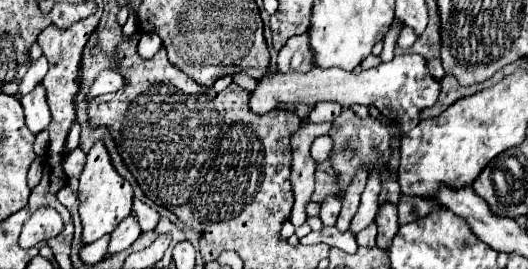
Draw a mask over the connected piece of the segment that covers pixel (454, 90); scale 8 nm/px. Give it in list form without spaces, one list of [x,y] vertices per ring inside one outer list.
[[[498,71],[492,79],[488,79],[488,81],[484,81],[484,83],[478,83],[478,85],[472,85],[472,87],[460,87],[460,85],[458,85],[458,81],[456,81],[454,77],[446,75],[446,77],[444,77],[444,81],[442,81],[442,91],[440,91],[440,97],[438,97],[436,105],[434,105],[434,107],[430,107],[430,109],[424,109],[420,117],[422,117],[422,119],[438,117],[444,109],[448,109],[448,107],[450,107],[452,103],[456,103],[458,99],[468,97],[468,95],[474,95],[476,91],[480,91],[480,89],[484,89],[484,87],[492,87],[492,85],[496,85],[502,77],[504,77],[504,73],[500,73],[500,71]]]

